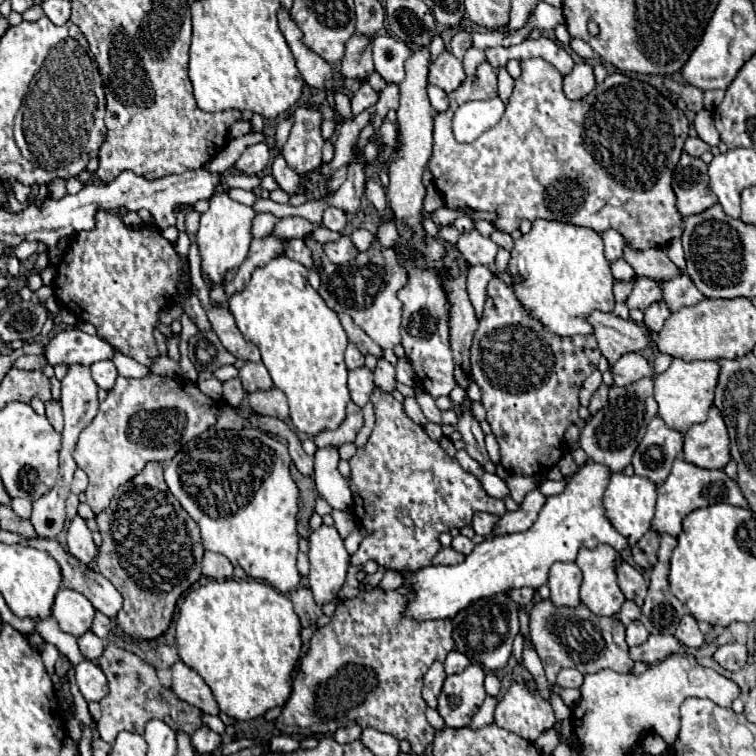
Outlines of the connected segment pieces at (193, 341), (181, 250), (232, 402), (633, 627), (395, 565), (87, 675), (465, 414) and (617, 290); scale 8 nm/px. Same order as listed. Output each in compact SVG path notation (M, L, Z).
M213 330L209 332L197 332L189 338L189 358L193 366L201 372L213 372L215 368L223 364L233 364L237 358L221 344L217 334Z
M179 232L177 240L175 240L175 246L177 246L177 254L179 254L183 260L187 260L187 254L189 254L189 248L191 248L189 236L183 234L183 232Z
M239 378L223 382L223 398L229 406L239 406L241 404L241 400L245 398L245 390L243 390Z
M635 620L633 624L627 626L627 644L629 644L631 648L643 644L647 638L649 638L649 632L647 632L647 628L641 624L641 620Z
M375 388L371 402L375 406L375 428L367 440L367 444L363 448L357 450L357 454L349 460L351 464L351 478L349 478L349 488L353 492L353 514L359 520L359 524L363 528L367 528L371 532L371 536L363 538L359 550L351 556L351 564L349 564L349 574L347 580L339 592L341 600L347 598L355 598L359 592L359 582L355 578L355 572L367 562L367 560L377 560L381 566L391 568L391 570L419 570L431 564L433 556L437 554L437 550L441 548L439 544L439 534L447 532L451 528L463 528L465 524L471 522L473 514L477 510L481 512L489 512L495 516L501 516L499 522L495 524L495 528L491 530L489 536L485 538L495 538L495 536L503 536L503 534L517 534L517 532L525 532L537 518L539 510L546 502L546 497L541 494L541 498L529 498L529 494L525 496L521 508L517 512L507 512L503 500L491 498L483 488L481 482L469 474L463 472L463 468L459 466L457 460L451 460L437 442L433 442L425 430L421 426L417 426L403 410L403 404L397 402L391 394L381 392Z
M89 660L81 662L75 666L75 672L77 672L75 680L77 680L79 692L87 702L91 700L99 702L107 694L107 678L95 662L89 662Z
M465 396L463 404L461 404L457 430L461 432L461 440L465 442L467 454L473 460L477 460L481 466L485 466L489 462L489 454L487 454L487 448L485 448L485 434L483 434L483 430L479 426L479 420L475 420L473 414L471 414L471 400L469 400L469 396Z
M615 282L615 286L613 286L615 300L617 300L617 302L625 302L627 296L629 296L629 292L631 292L631 288L633 288L631 282Z

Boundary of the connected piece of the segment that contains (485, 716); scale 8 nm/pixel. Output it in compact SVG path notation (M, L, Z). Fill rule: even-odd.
M487 696L487 700L485 700L485 702L483 702L483 706L479 708L479 712L473 716L473 720L471 720L469 728L479 730L479 728L483 728L483 726L491 724L491 722L493 722L493 710L495 710L495 704L497 704L497 700L495 700L493 696Z

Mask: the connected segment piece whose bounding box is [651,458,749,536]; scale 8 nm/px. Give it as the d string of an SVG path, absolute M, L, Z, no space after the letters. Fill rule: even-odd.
M677 458L673 462L671 474L667 476L667 480L663 482L663 486L657 488L657 506L655 506L655 518L653 518L653 530L657 532L667 532L671 536L677 536L681 532L681 520L703 506L711 506L711 504L731 504L731 506L739 506L739 508L747 508L747 498L743 496L737 480L729 478L723 470L705 470L699 466L693 466L689 462L685 462L683 458Z

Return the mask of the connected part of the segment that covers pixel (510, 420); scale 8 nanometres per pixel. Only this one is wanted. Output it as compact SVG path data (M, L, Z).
M497 276L487 286L485 310L471 346L471 378L481 388L481 402L487 410L487 422L493 428L501 448L501 464L511 474L533 476L553 468L563 456L563 434L571 424L583 426L579 418L579 388L583 380L597 368L601 352L593 336L557 336L547 332L545 326L533 318L523 304L515 298L513 290Z

